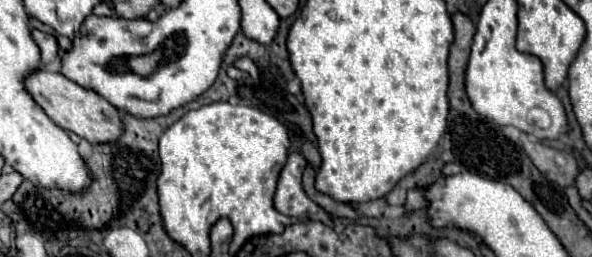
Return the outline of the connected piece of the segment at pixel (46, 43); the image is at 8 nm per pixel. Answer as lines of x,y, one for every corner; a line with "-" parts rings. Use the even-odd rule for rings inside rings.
37,29
31,31
31,37
33,37
33,41
37,43
37,47
41,51
41,63
49,65
57,57
57,39
53,35
41,33

